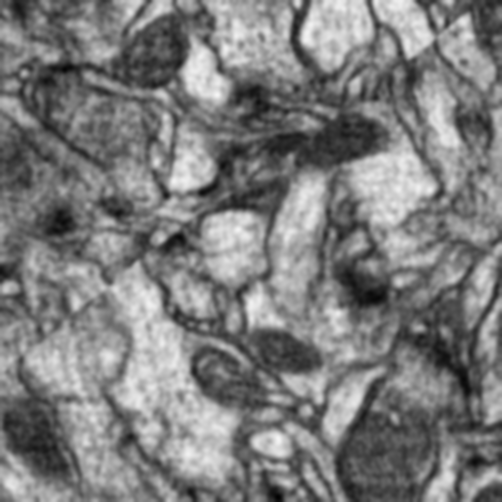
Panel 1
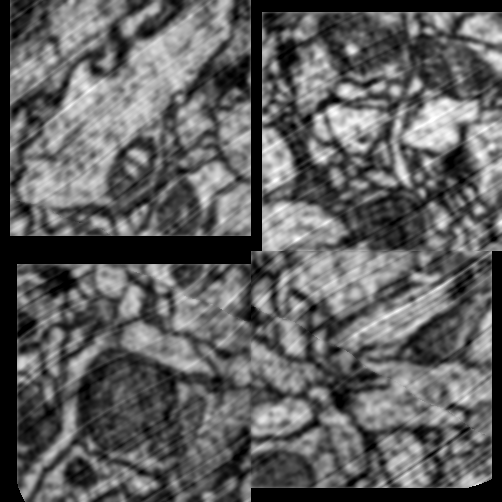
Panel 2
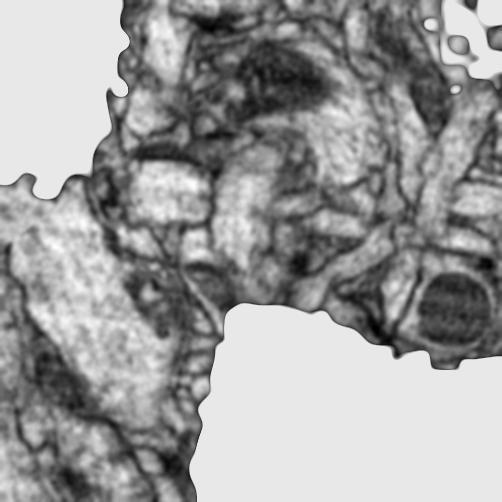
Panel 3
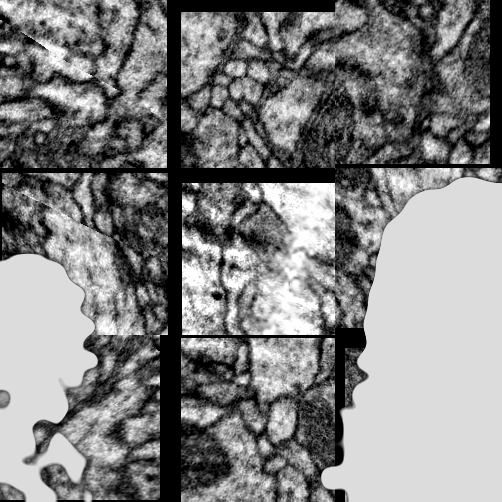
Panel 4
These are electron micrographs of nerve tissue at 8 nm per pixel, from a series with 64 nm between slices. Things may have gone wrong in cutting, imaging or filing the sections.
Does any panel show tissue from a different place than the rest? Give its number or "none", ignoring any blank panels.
none

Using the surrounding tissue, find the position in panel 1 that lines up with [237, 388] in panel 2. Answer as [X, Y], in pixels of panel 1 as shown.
[394, 348]

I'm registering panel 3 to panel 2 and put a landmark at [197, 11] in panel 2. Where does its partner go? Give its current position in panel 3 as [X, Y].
[13, 217]

